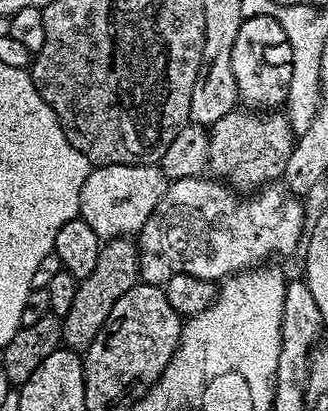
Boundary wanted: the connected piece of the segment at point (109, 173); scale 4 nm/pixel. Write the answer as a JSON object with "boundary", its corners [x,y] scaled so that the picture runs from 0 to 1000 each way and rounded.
{"boundary":[[[314,399],[277,406],[268,433],[256,433],[256,462],[244,462],[244,533],[268,540],[280,560],[293,560],[302,586],[396,579],[433,562],[439,540],[476,511],[488,482],[506,470],[512,440],[491,406],[466,399]]]}

